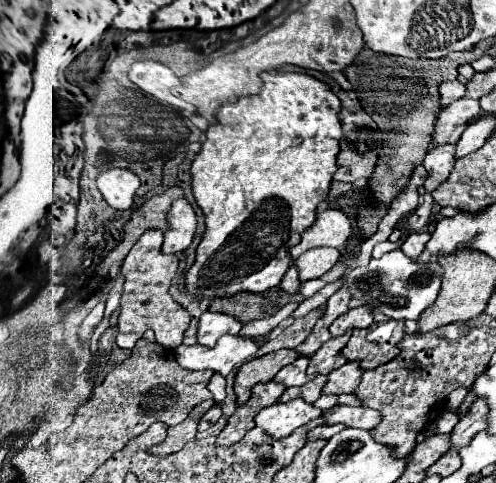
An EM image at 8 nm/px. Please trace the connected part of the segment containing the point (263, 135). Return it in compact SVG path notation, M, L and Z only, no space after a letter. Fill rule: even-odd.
M265 71L261 73L263 87L257 95L247 95L237 99L235 103L223 103L221 109L217 111L215 119L217 125L207 129L207 141L201 145L201 151L197 153L193 165L191 165L191 187L193 195L197 199L197 205L205 213L205 225L207 231L201 239L201 245L197 247L197 259L193 267L187 271L187 291L195 297L209 297L215 299L219 295L235 295L239 291L251 291L251 293L263 293L275 285L281 283L285 271L289 269L289 263L293 259L289 257L289 249L299 243L301 233L313 225L315 221L315 211L317 205L327 197L329 185L333 179L333 173L337 171L337 153L339 153L339 137L343 135L343 127L339 121L339 111L341 111L341 101L339 97L331 91L331 87L307 73L283 73L283 71Z

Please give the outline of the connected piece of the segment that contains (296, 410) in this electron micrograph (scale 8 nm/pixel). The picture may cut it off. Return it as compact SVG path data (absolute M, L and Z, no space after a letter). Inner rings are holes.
M293 399L287 403L275 403L273 407L265 407L257 413L255 425L261 427L269 437L283 439L291 435L295 429L311 423L321 417L323 411L303 399Z

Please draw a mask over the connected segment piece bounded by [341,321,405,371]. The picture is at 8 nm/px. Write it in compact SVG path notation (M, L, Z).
M401 321L401 333L395 333L393 343L389 341L385 345L375 345L375 343L369 343L365 339L365 335L367 335L367 329L353 329L353 335L341 353L347 361L359 361L363 371L375 369L375 367L379 367L379 365L383 365L399 355L397 343L405 335L405 323Z

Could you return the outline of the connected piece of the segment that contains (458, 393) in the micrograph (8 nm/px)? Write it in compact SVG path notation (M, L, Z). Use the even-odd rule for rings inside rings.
M459 387L459 389L451 391L449 397L447 397L447 407L459 411L461 409L461 401L465 401L465 395L467 395L467 389L465 387Z

